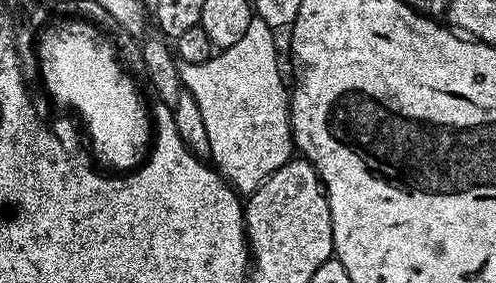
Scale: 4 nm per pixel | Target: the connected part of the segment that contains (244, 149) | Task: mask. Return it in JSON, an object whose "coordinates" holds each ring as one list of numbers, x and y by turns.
{"coordinates":[[252,20,248,24,248,32,244,32,244,36,240,36,240,40,236,40,236,44,219,49,217,53,208,60,204,60,204,64,188,64,181,63,181,85,196,100,196,104,200,104,200,116,204,116,204,128,208,132,208,144,210,145,210,158,219,174,234,187,239,195,249,196,260,188,260,184,264,184,264,180,268,180,268,176,272,176,272,172,276,172,280,167,289,162,292,157,292,151,295,149,293,137,290,133,290,96,288,86,282,83,282,70,278,67,278,46,274,43,276,38,275,31,270,29,268,24]]}

